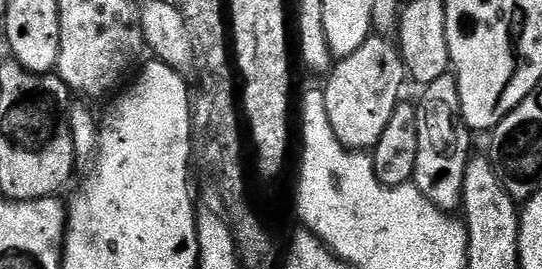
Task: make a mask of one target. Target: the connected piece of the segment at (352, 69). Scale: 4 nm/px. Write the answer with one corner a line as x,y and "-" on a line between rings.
370,36
363,45
355,48
355,52
351,52
351,56
340,59
324,79
326,82
323,93
327,108
327,120
331,120
331,128
346,150
372,151
373,147
377,145
379,136
383,136
383,128
387,128
395,108
402,101
401,78
403,79
405,74
405,61
401,58
400,49
385,38
388,37

